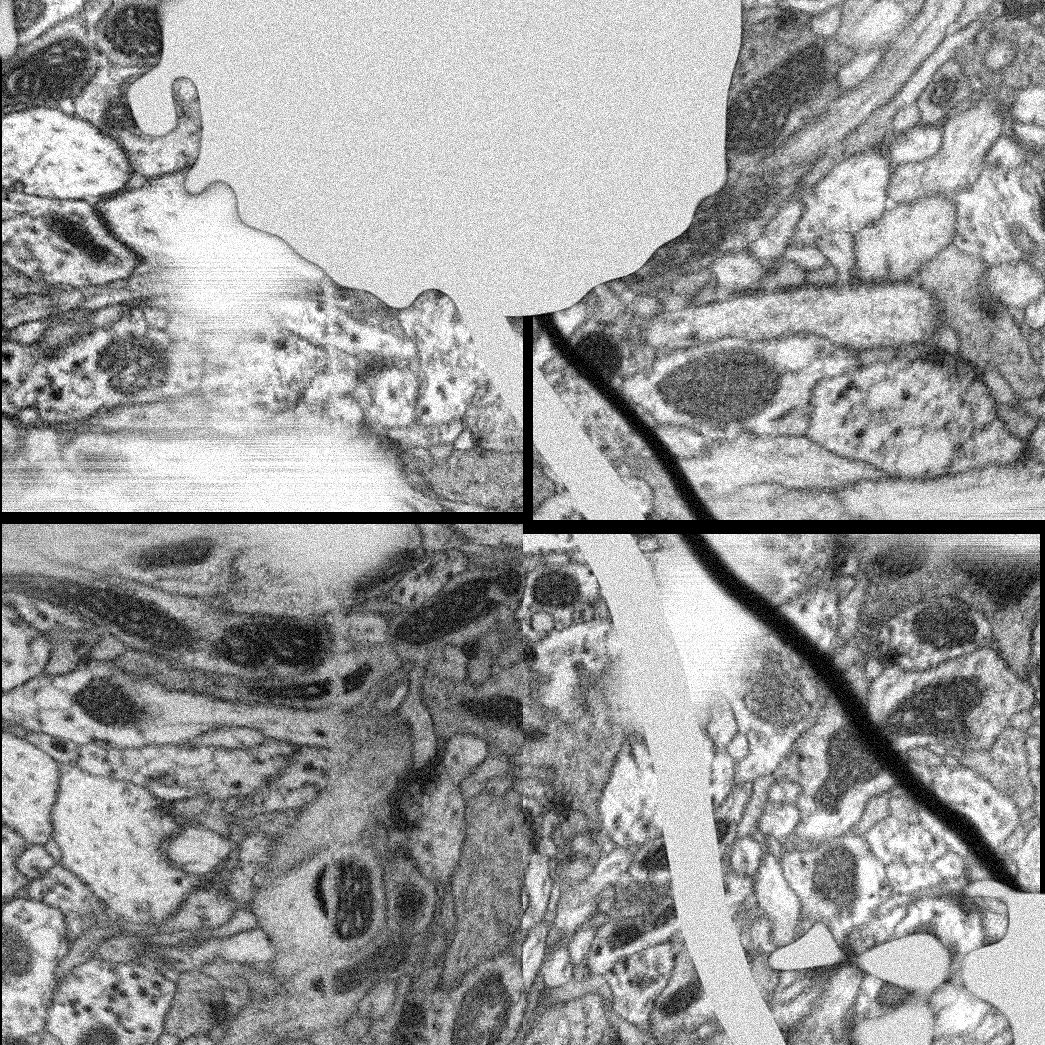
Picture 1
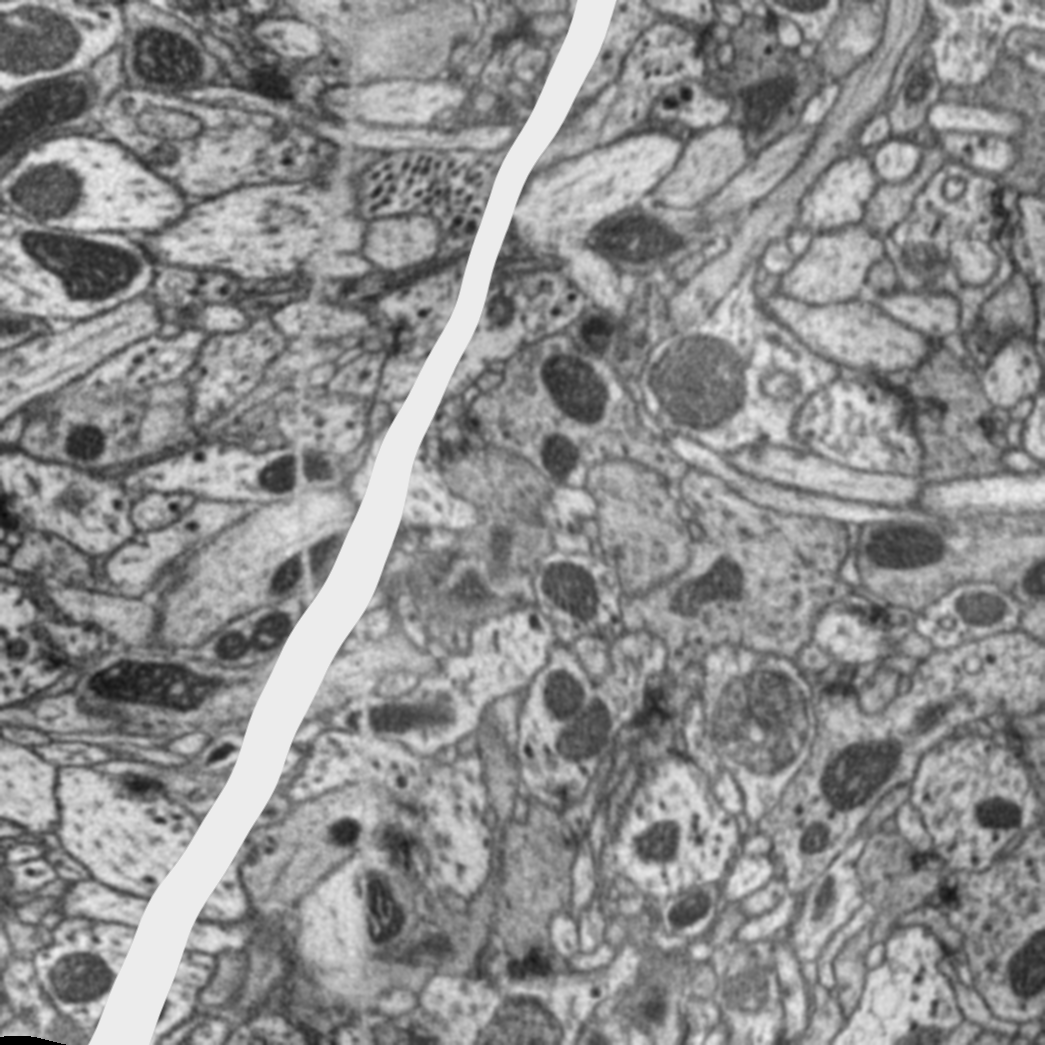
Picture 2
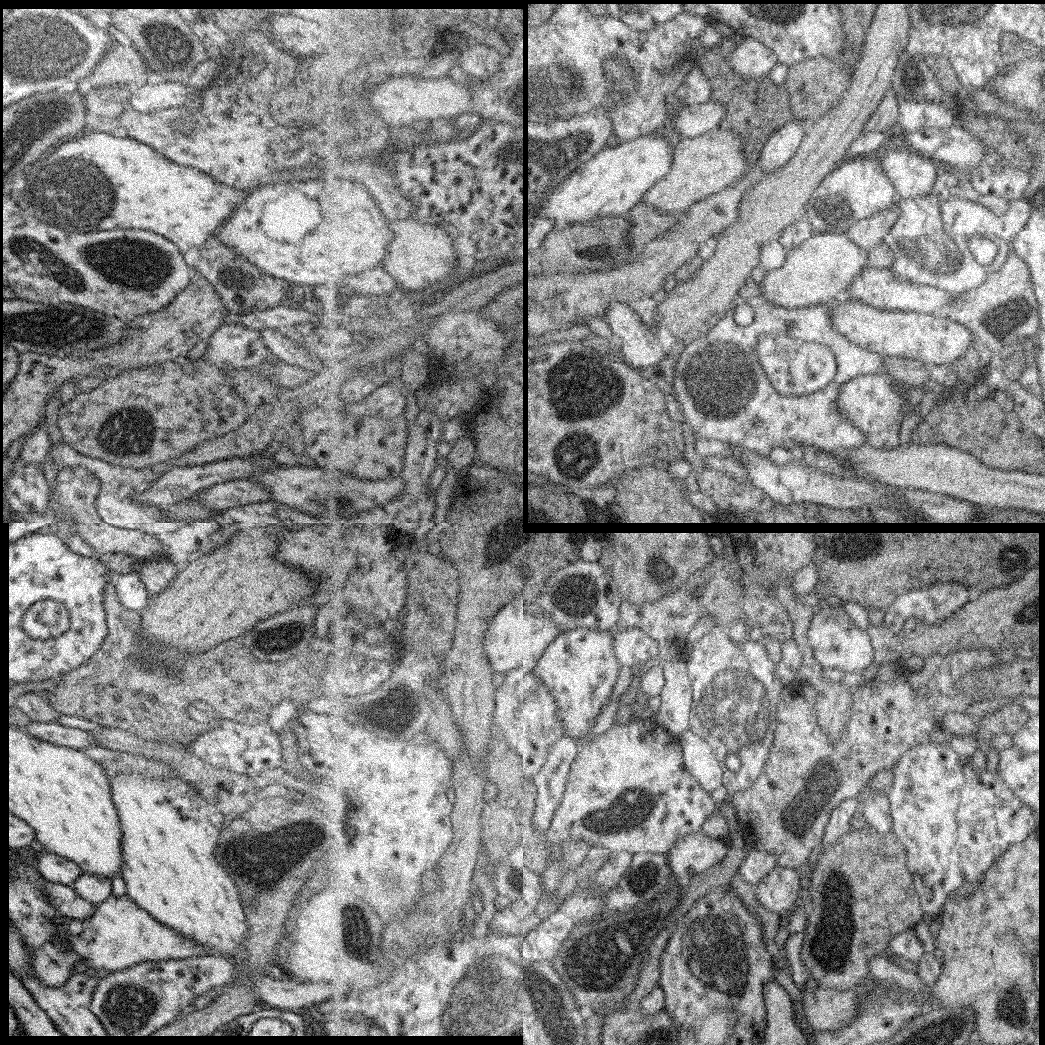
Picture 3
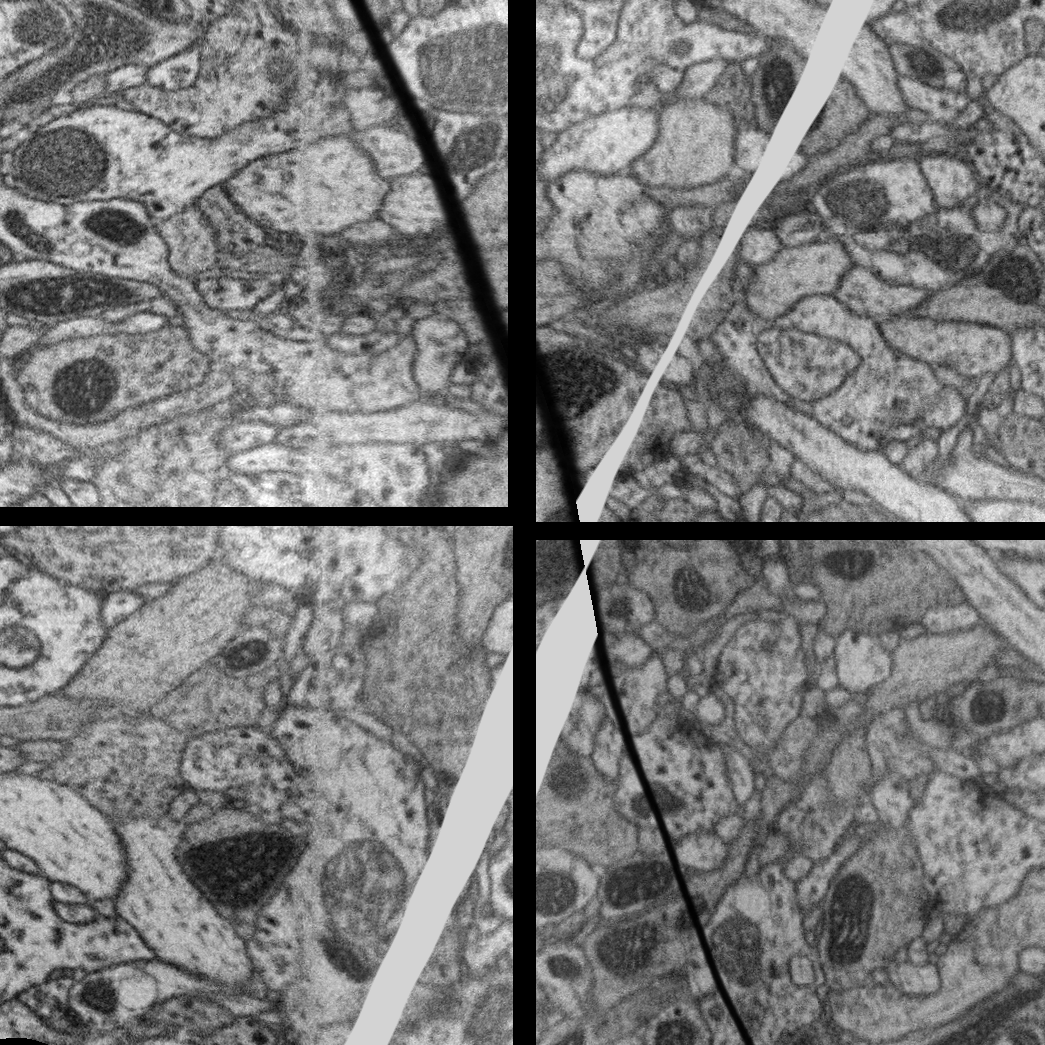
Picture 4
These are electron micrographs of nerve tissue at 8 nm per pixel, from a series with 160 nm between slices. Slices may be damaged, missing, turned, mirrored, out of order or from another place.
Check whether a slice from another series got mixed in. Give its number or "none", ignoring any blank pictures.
none

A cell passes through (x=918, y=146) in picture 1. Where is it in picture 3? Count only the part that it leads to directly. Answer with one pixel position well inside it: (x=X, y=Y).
(x=913, y=175)

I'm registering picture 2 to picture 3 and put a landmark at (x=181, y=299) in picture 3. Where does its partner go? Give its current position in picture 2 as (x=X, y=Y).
(x=152, y=296)

